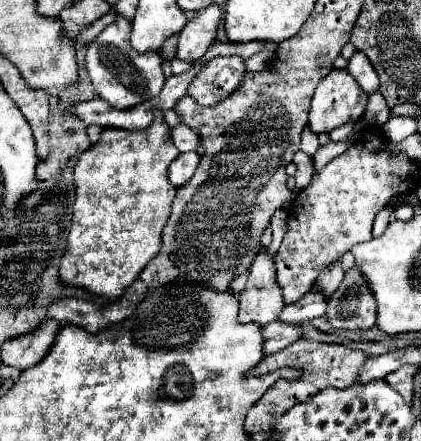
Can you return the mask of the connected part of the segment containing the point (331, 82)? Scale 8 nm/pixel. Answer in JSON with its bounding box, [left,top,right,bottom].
[308,70,368,134]

